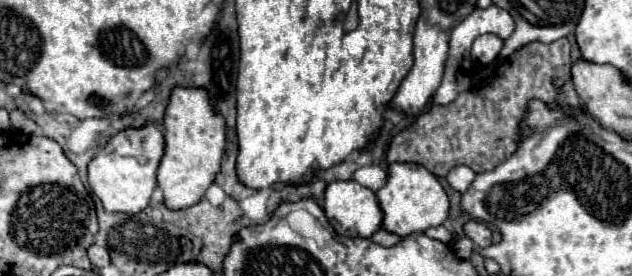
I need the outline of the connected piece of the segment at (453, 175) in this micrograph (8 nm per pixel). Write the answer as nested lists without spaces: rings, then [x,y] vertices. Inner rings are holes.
[[[462,165],[462,167],[458,167],[458,169],[452,169],[452,171],[446,175],[446,181],[448,181],[448,185],[450,185],[454,191],[464,193],[464,191],[472,185],[474,177],[476,177],[476,173],[474,173],[472,169],[466,169],[466,167]]]

